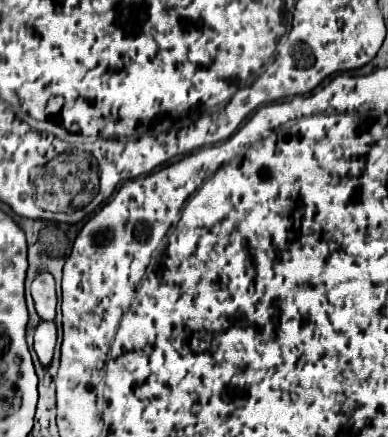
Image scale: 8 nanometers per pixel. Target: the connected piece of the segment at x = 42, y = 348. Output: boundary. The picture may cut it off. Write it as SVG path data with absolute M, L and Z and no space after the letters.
M40 321L34 331L34 349L42 365L50 365L56 347L56 325L54 321Z

